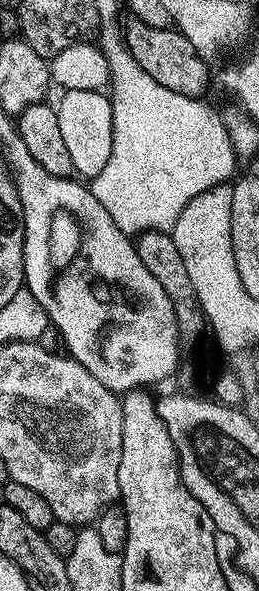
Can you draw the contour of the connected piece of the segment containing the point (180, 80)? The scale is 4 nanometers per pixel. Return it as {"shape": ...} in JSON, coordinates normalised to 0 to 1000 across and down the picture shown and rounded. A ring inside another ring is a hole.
{"shape":[[[502,32],[479,42],[486,85],[618,140],[618,147],[649,147],[649,154],[680,154],[680,161],[714,164],[792,166],[795,149],[811,144],[811,117],[799,98],[776,96],[741,80],[741,73],[683,47],[591,49],[556,39]]]}

